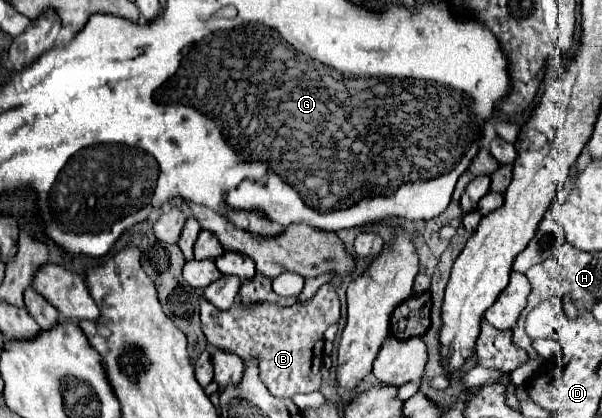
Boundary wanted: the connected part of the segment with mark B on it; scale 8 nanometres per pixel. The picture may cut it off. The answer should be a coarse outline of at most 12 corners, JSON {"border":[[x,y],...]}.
{"border":[[331,284],[289,308],[217,310],[211,346],[255,360],[273,396],[319,390],[323,334],[339,322]]}

